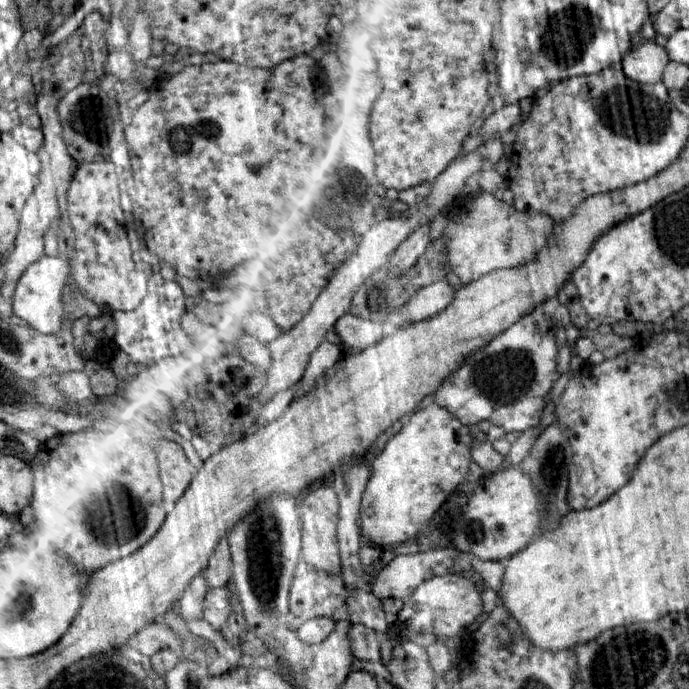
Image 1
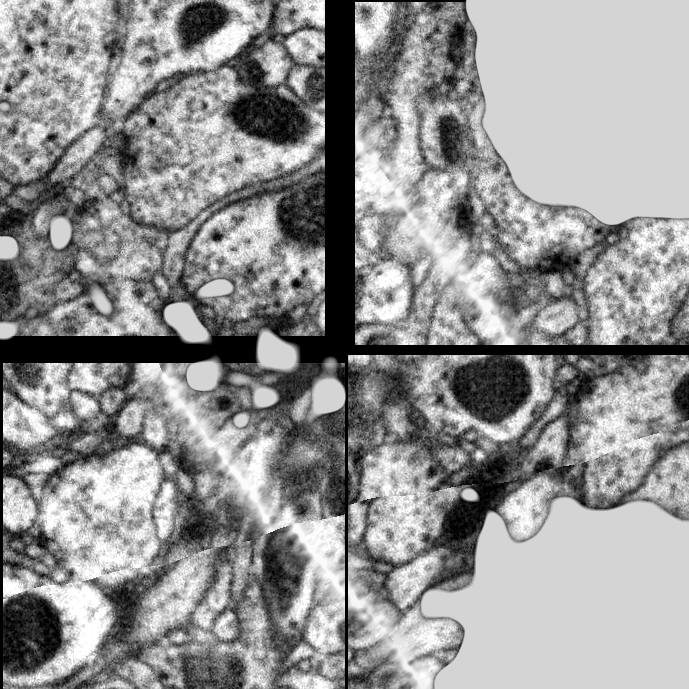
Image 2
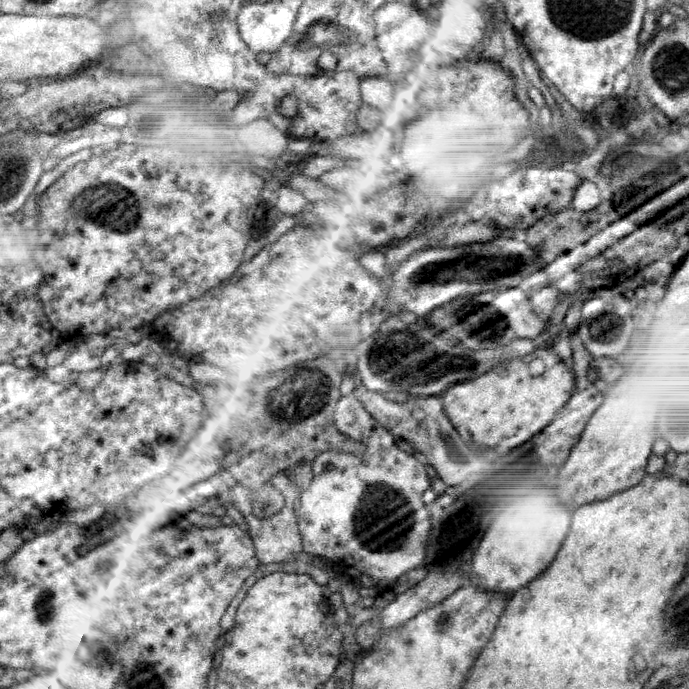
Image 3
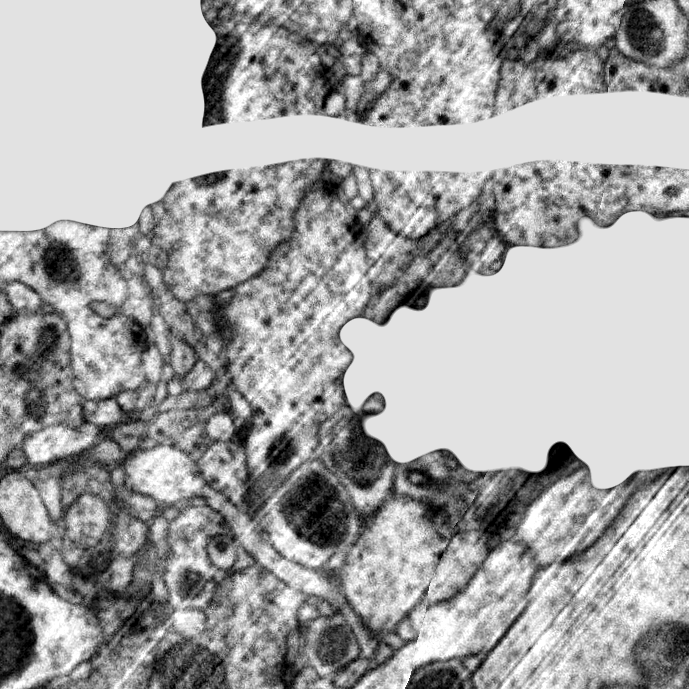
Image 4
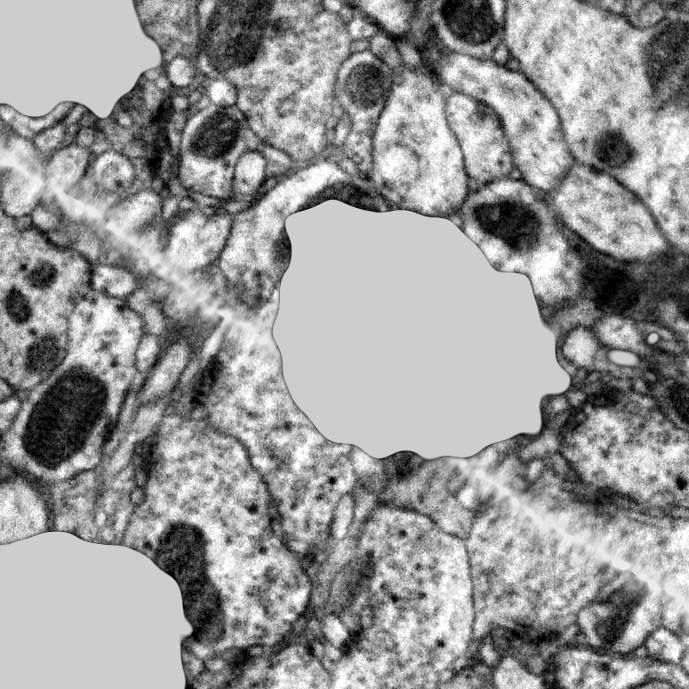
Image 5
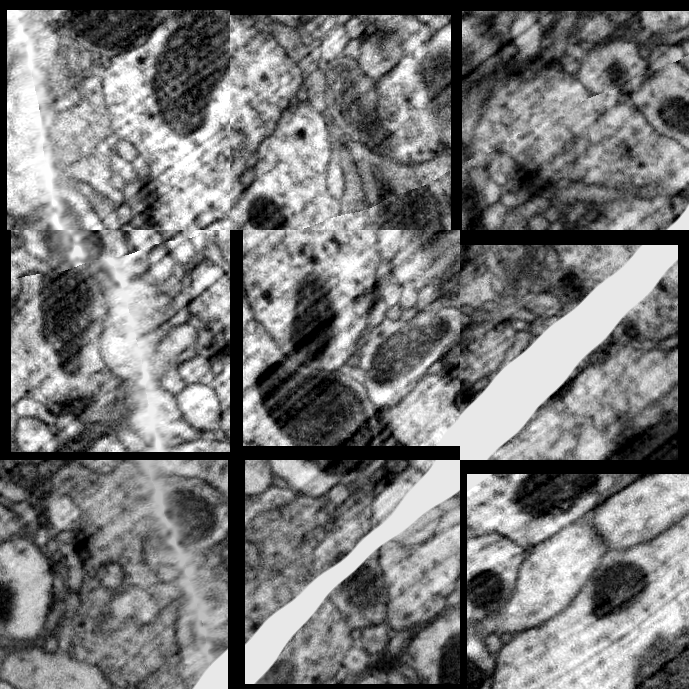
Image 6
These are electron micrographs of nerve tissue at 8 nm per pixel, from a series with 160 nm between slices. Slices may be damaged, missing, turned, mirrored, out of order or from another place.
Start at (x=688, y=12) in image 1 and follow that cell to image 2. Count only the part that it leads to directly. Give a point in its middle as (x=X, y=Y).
(x=311, y=3)

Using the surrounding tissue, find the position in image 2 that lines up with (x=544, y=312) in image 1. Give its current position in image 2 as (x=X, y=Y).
(x=157, y=308)

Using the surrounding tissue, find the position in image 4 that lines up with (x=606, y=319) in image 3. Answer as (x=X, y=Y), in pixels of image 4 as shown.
(x=319, y=644)

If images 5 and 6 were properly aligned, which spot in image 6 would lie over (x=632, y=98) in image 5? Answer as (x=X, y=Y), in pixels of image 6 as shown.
(x=635, y=633)

